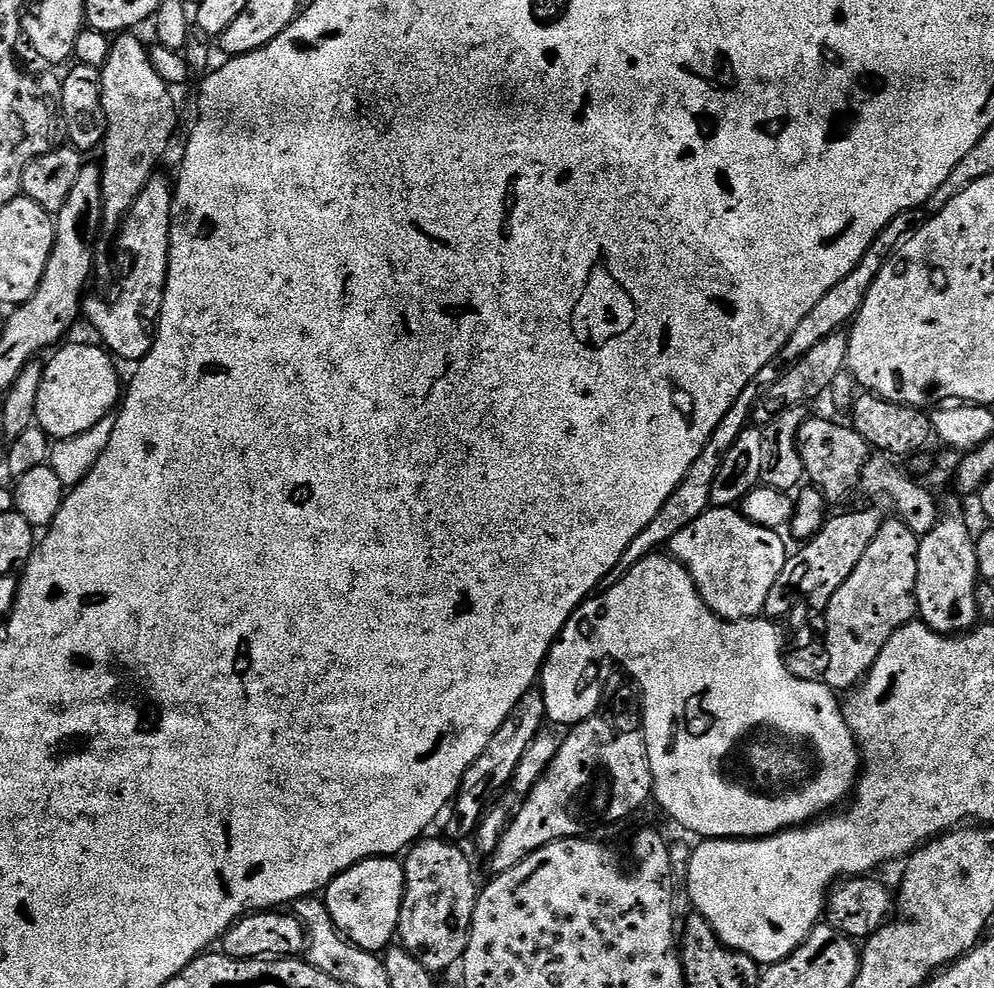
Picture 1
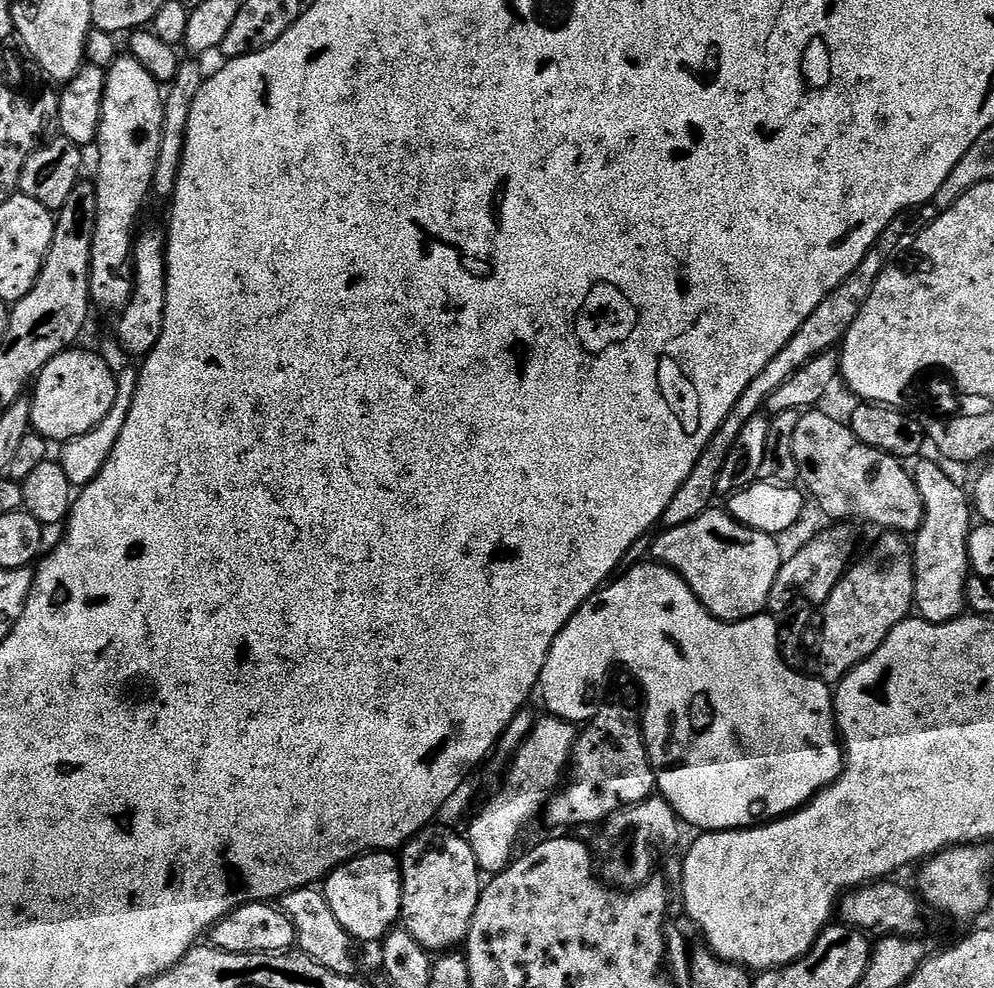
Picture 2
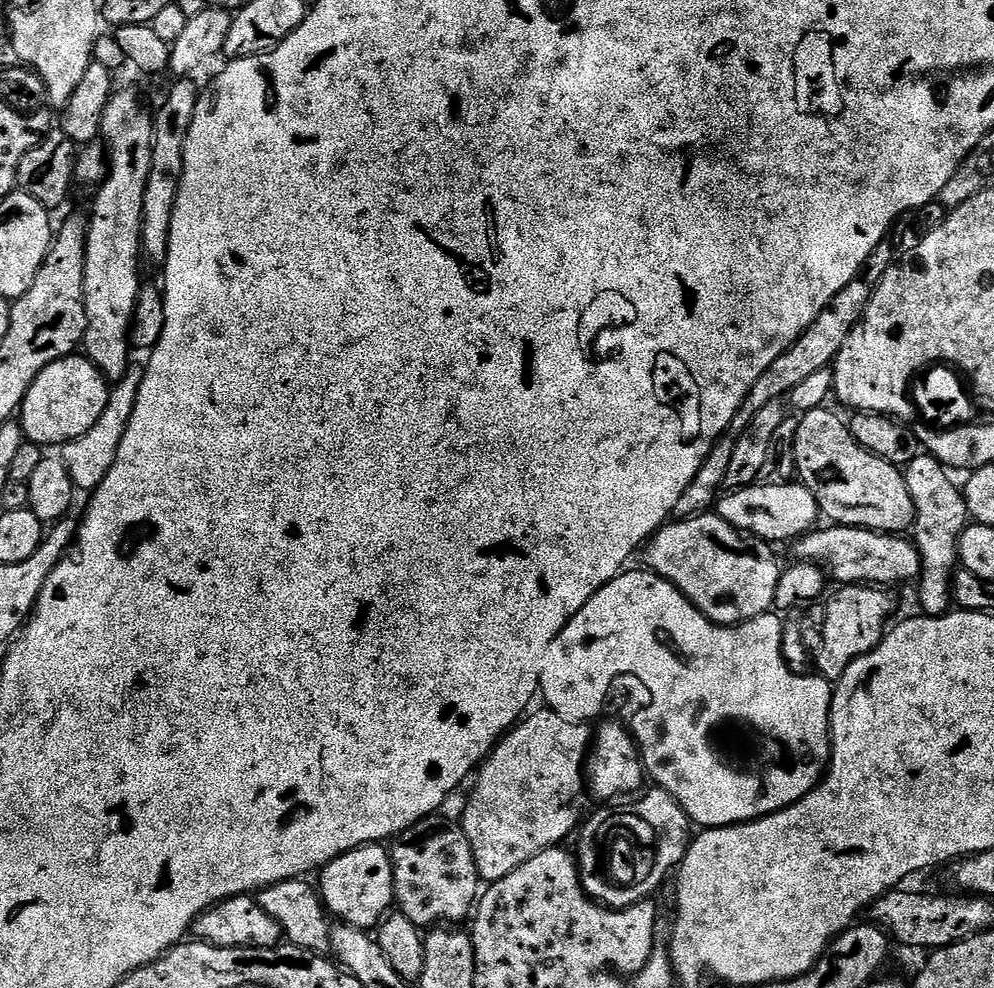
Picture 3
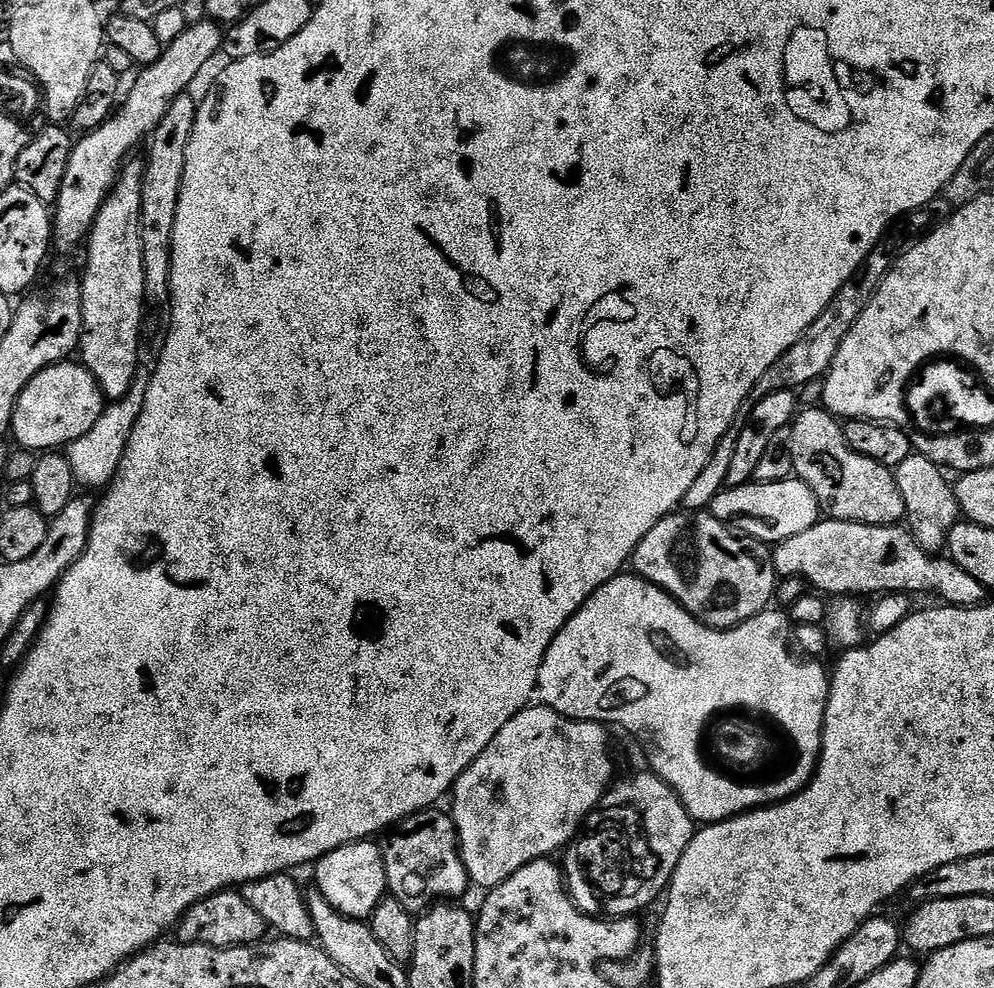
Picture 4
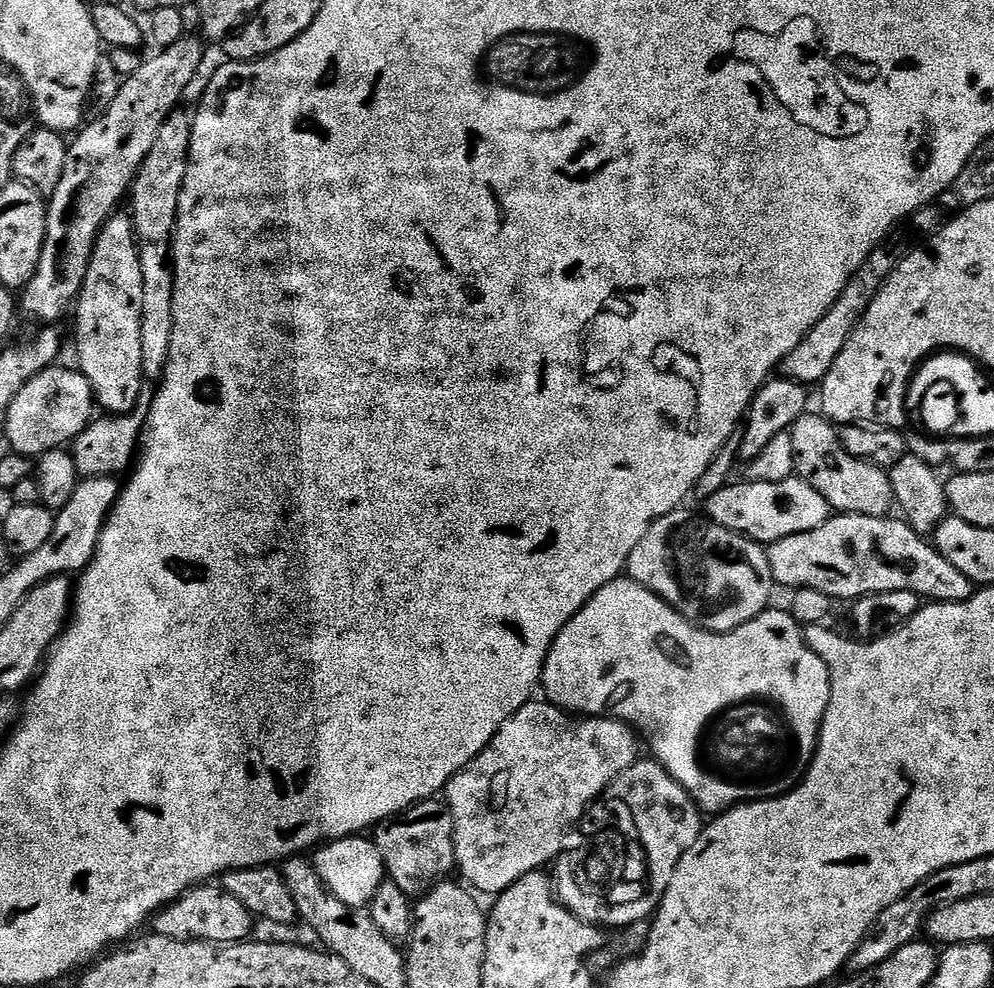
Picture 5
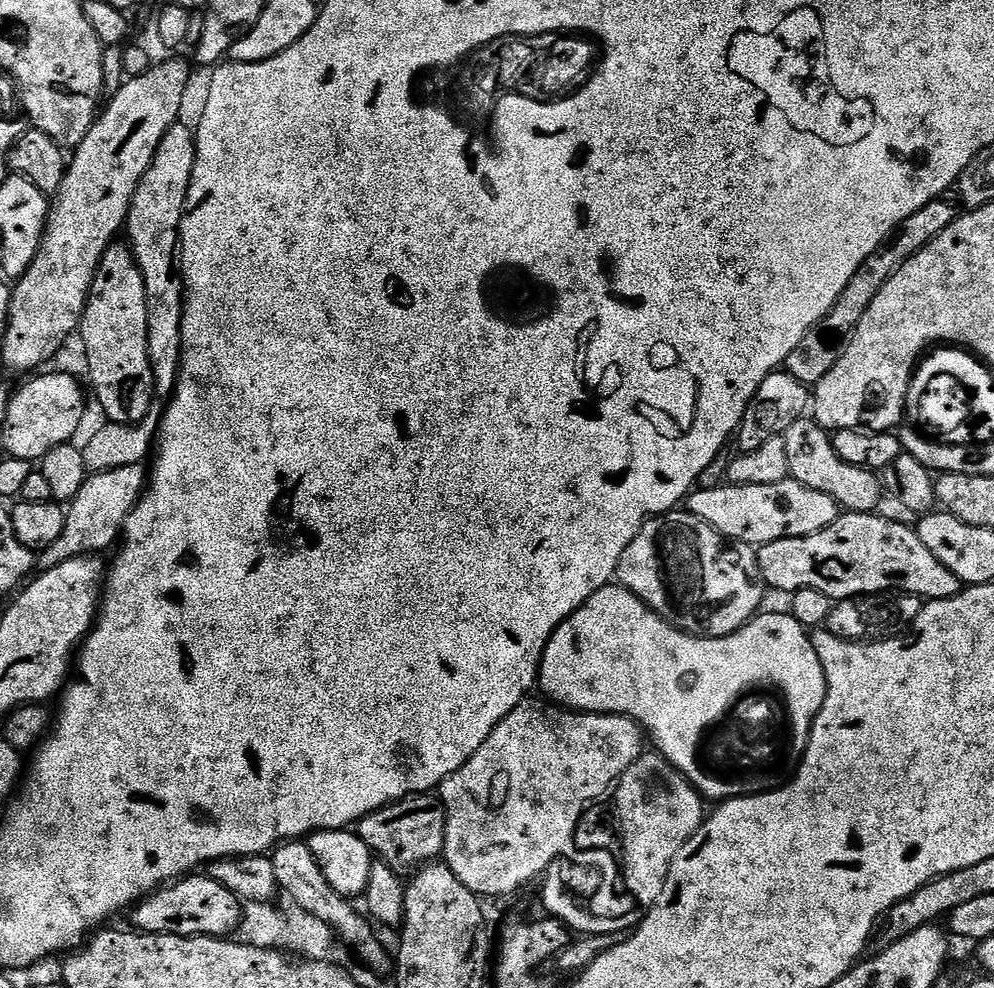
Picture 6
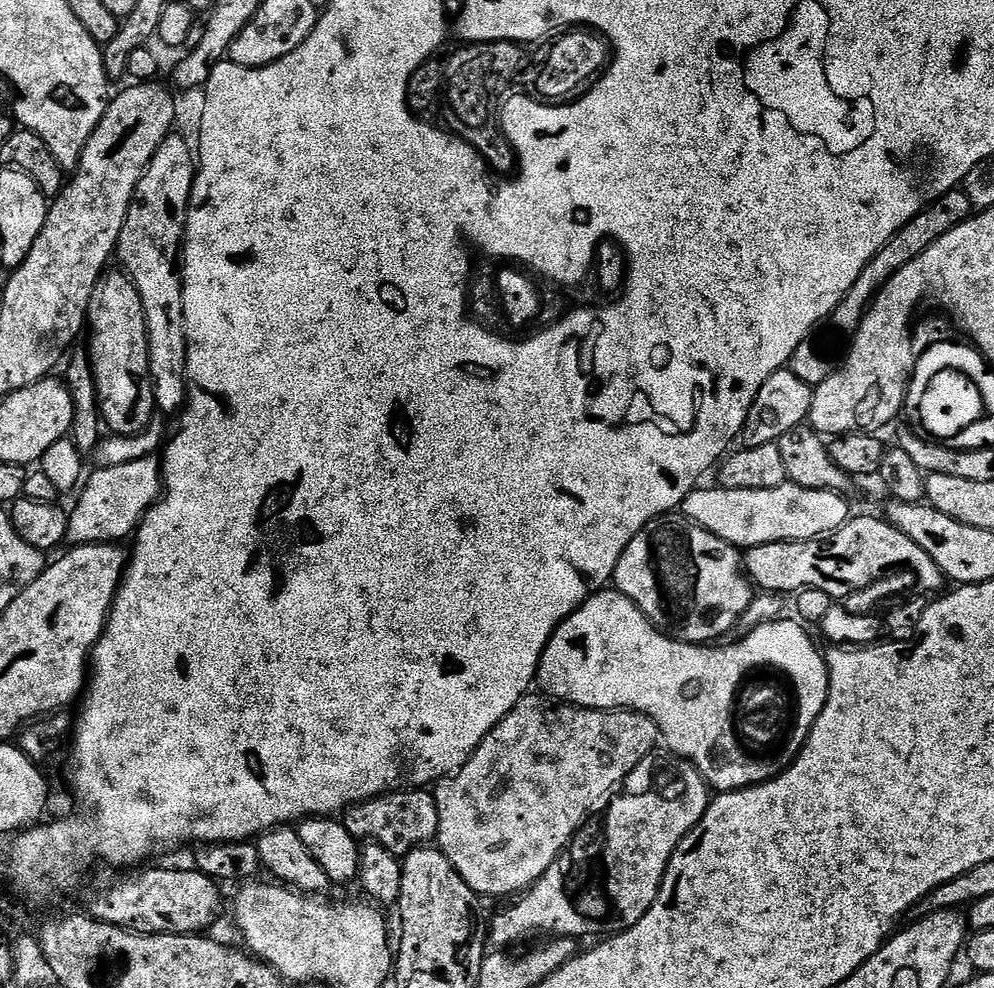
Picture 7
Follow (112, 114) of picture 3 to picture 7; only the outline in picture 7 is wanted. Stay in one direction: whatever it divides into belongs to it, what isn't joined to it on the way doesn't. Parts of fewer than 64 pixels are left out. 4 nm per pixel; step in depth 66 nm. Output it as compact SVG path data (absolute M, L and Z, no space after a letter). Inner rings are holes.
M105 271L100 277L88 303L86 328L89 333L92 331L90 363L96 375L103 427L118 436L133 436L146 430L150 418L158 412L148 357L148 327L134 282L127 272L112 271Z

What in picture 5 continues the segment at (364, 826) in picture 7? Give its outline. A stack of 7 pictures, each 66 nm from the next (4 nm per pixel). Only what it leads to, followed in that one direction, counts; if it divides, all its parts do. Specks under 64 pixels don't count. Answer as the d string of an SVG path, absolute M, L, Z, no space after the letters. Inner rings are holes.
M439 799L424 800L421 804L415 804L413 808L407 808L399 816L393 816L391 820L383 820L374 829L374 839L382 854L387 879L394 881L402 889L402 894L407 896L413 898L425 896L437 884L447 881L451 877L448 876L451 872L457 871L454 818L447 803L441 802Z

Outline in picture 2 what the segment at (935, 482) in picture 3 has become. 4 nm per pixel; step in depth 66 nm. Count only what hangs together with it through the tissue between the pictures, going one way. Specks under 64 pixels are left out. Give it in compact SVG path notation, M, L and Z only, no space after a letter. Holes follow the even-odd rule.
M917 459L915 461L916 468L911 469L914 482L918 486L918 494L922 494L922 502L924 503L924 521L920 531L914 536L914 540L916 540L916 548L914 544L914 571L916 574L916 603L914 608L919 619L929 620L935 624L945 624L951 620L957 620L966 612L964 591L970 575L968 534L970 525L973 523L971 520L974 520L974 508L970 503L969 493L965 489L964 492L960 489L959 482L947 472L949 469L943 463L940 463L941 465L935 464L932 460L924 459Z

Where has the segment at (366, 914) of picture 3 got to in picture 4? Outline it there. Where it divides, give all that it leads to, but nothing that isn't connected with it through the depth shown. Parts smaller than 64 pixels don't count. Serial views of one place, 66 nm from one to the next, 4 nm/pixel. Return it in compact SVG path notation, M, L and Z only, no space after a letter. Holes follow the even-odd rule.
M366 839L357 840L354 844L344 844L338 850L326 854L314 865L315 887L334 910L352 920L367 921L388 892L384 854L379 843L372 843L376 842Z

